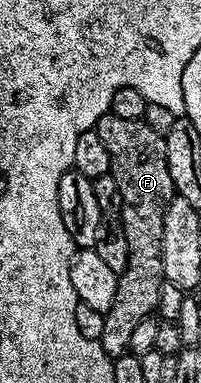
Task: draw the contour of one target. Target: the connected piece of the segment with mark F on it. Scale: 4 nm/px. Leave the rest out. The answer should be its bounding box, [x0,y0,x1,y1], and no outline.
[94,111,174,359]

